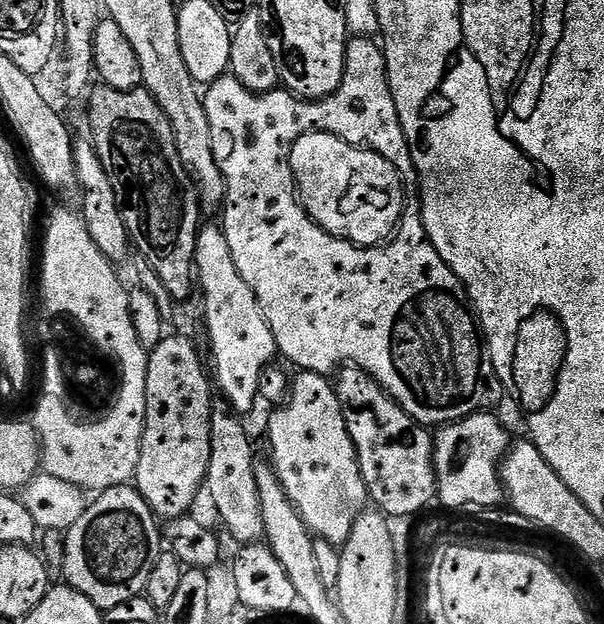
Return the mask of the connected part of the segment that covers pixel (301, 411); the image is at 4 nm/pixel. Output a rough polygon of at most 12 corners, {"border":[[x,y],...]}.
{"border":[[296,374],[269,462],[315,539],[369,503],[332,380]]}

